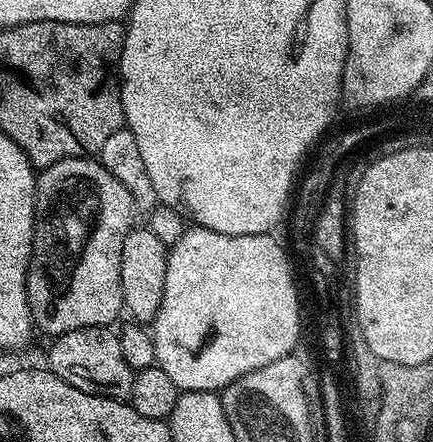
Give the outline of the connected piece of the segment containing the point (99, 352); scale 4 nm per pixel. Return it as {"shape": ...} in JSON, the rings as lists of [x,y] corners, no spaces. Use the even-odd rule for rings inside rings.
{"shape":[[[110,327],[78,328],[54,337],[50,341],[51,353],[47,356],[48,362],[46,361],[50,372],[69,382],[69,386],[77,386],[77,390],[108,396],[111,400],[126,401],[131,394],[135,372],[129,362],[125,362],[125,354],[121,354],[118,335],[111,331]]]}

